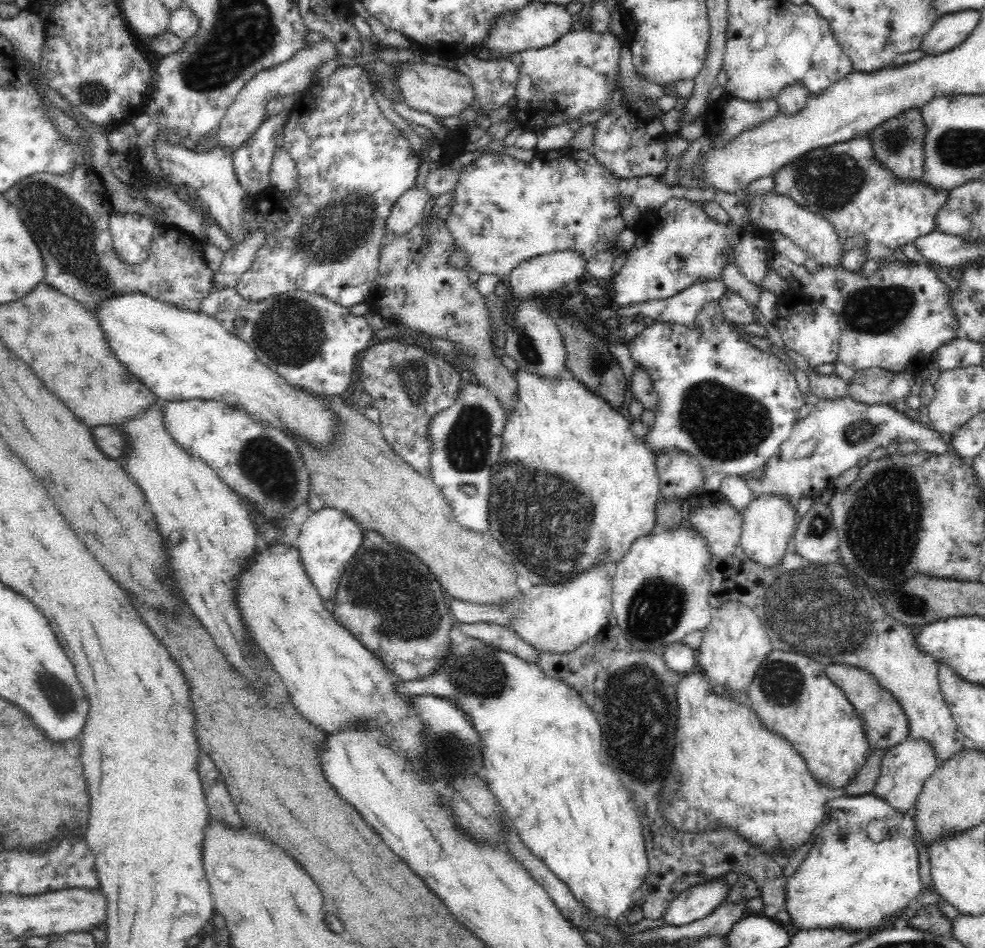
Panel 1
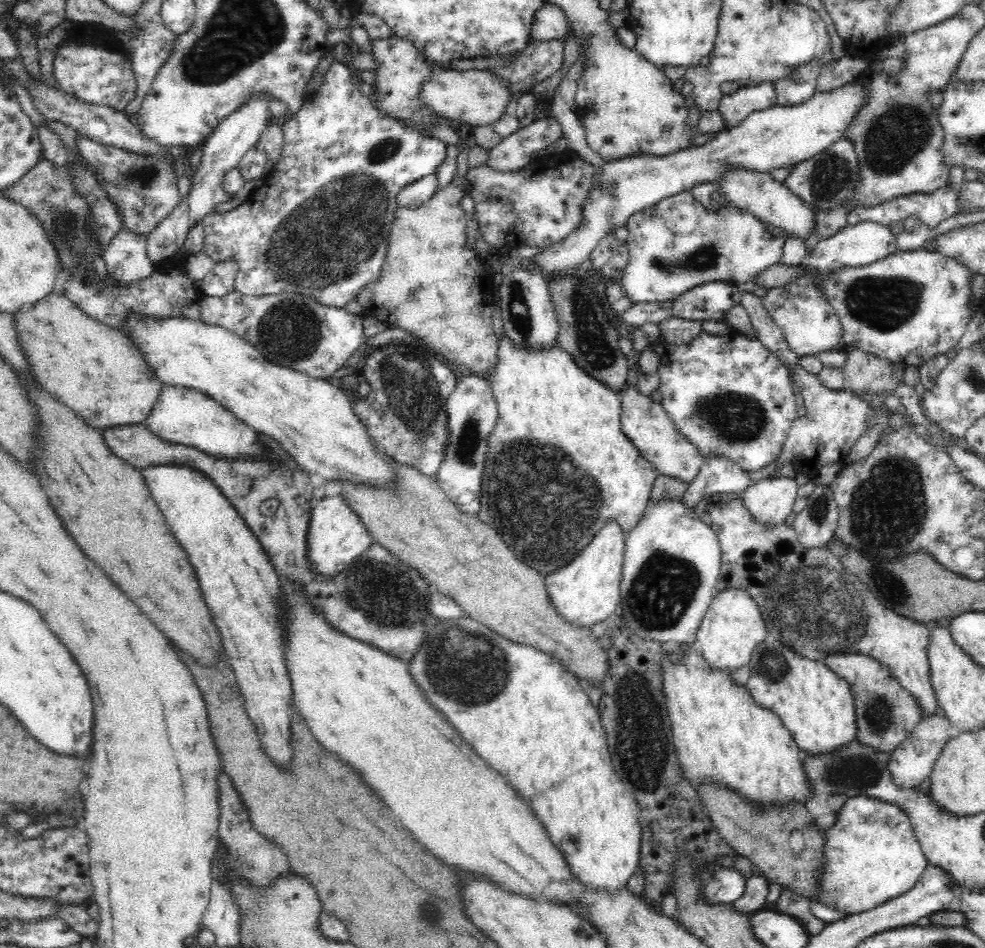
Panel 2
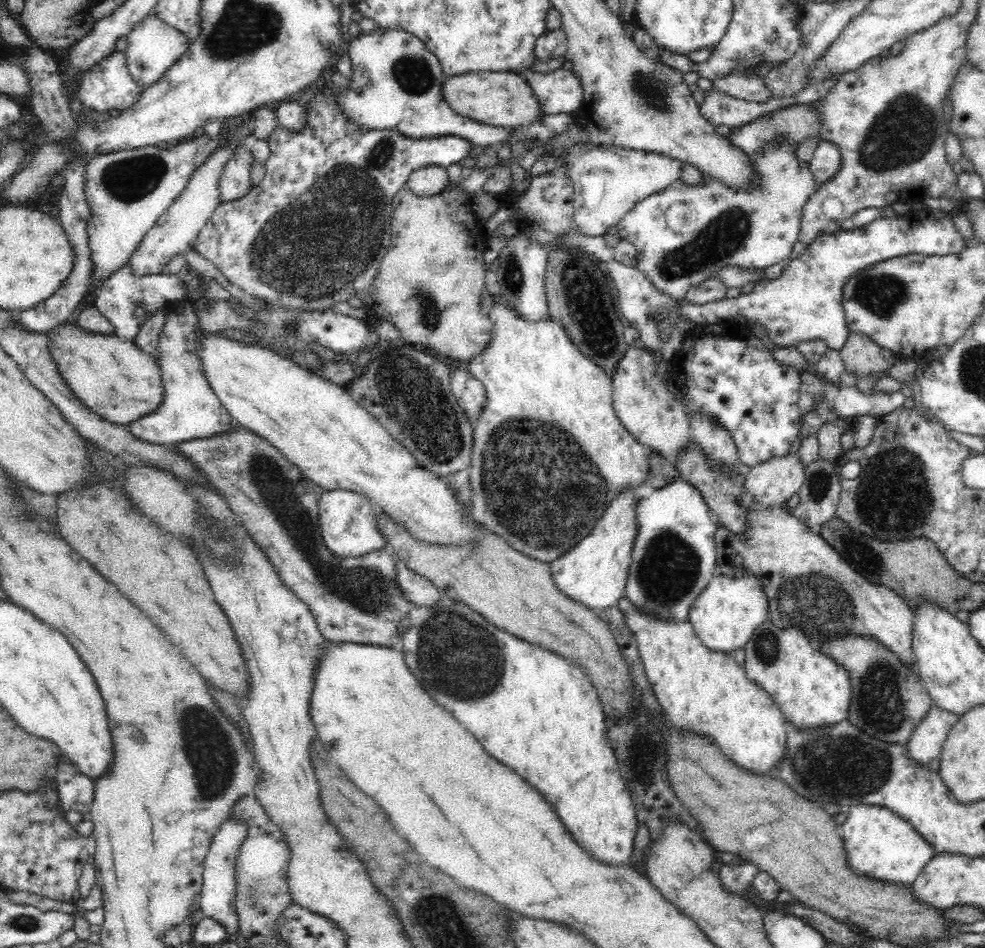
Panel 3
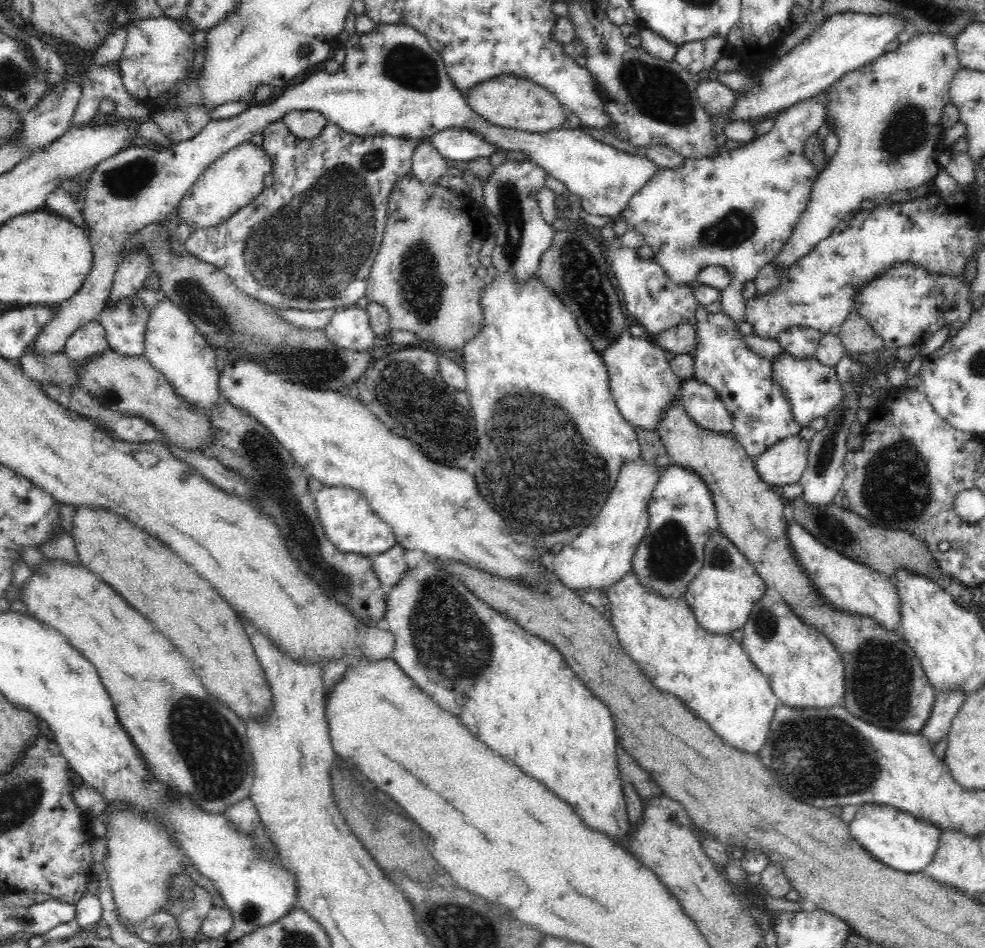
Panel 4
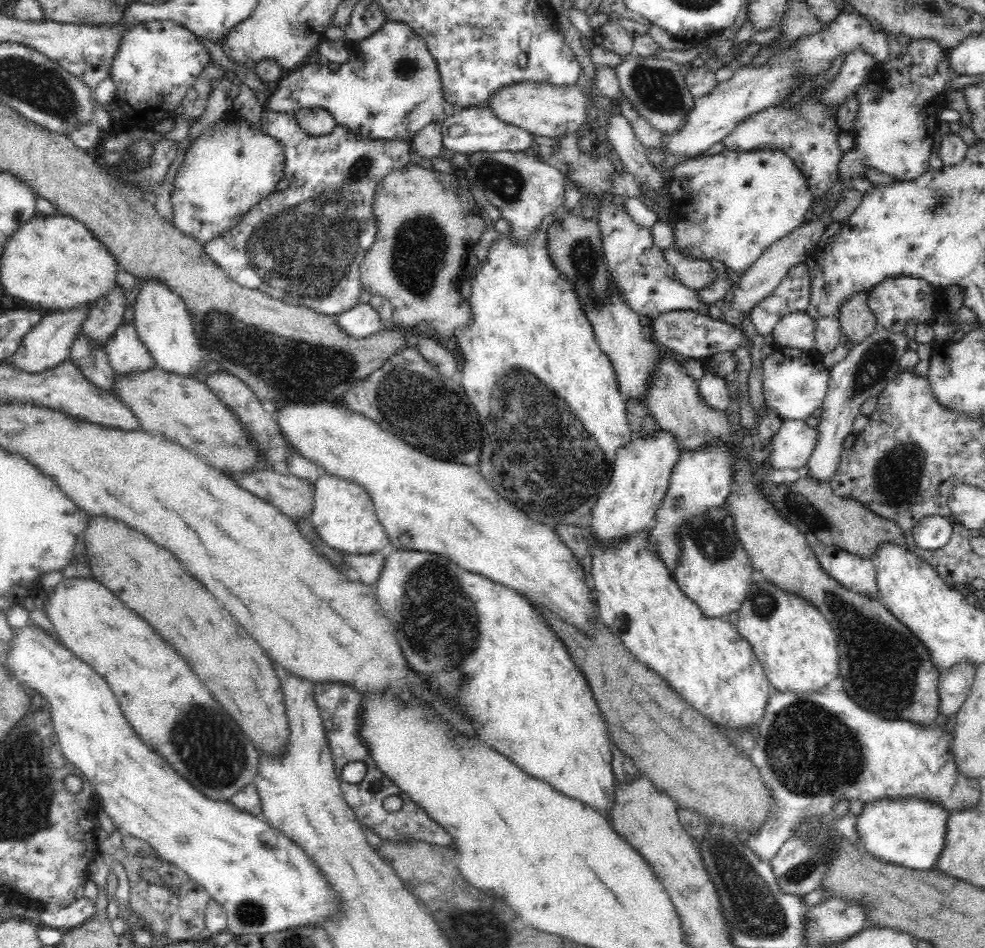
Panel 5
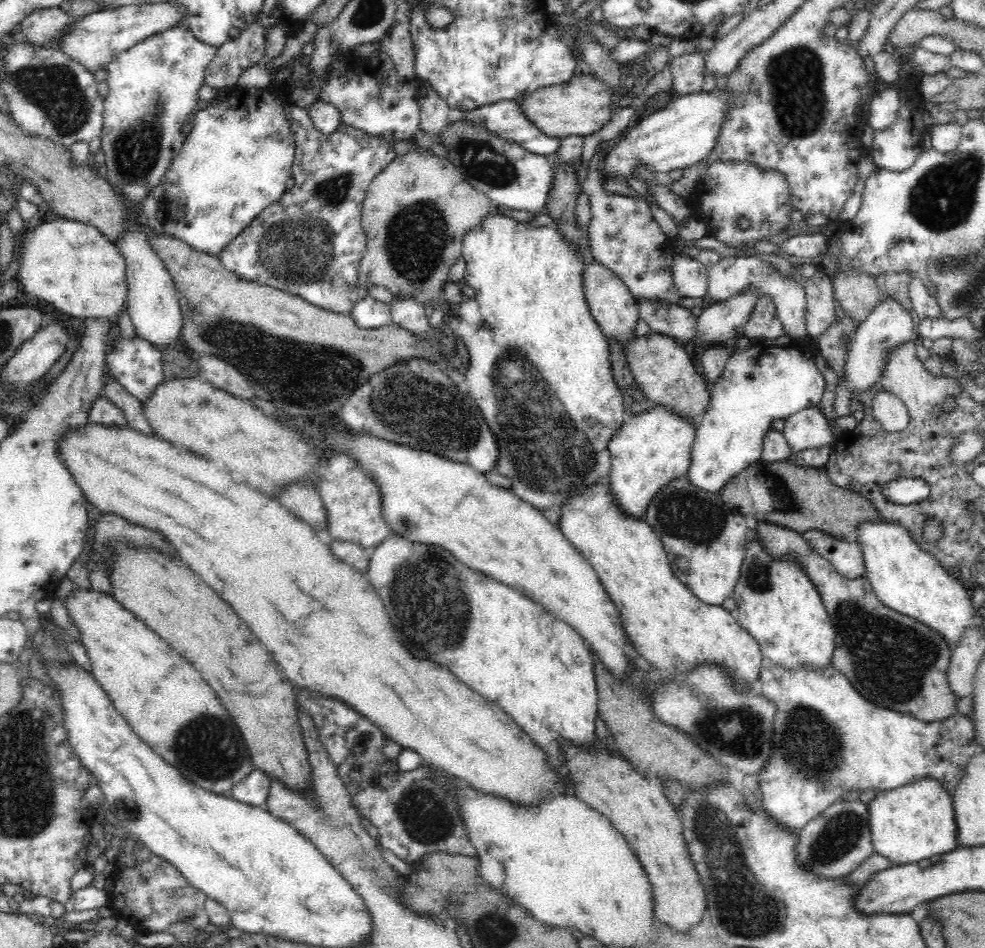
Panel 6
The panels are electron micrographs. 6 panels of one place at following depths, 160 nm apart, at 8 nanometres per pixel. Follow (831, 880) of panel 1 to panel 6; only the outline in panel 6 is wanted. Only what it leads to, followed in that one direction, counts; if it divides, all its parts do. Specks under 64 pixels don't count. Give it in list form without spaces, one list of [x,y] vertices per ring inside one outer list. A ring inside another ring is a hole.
[[[925,778],[908,786],[878,793],[867,807],[874,852],[890,860],[893,866],[916,864],[956,849],[958,839],[952,797],[934,779]]]

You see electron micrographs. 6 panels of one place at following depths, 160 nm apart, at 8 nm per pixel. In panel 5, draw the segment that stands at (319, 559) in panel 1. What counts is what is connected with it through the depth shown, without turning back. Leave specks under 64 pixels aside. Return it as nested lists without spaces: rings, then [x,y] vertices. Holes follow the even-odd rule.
[[[321,472],[314,487],[314,503],[309,517],[316,533],[330,548],[354,556],[366,556],[382,551],[390,540],[378,521],[373,502],[366,490],[354,482]]]

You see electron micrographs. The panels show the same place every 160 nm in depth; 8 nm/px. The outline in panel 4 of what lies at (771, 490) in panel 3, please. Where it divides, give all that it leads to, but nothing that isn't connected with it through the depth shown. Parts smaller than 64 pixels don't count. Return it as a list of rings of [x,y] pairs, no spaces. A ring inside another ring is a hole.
[[[797,435],[785,438],[754,459],[756,473],[762,482],[770,486],[771,489],[773,486],[782,488],[786,484],[796,484],[802,478],[804,469],[807,467],[808,452],[809,443],[802,438]]]

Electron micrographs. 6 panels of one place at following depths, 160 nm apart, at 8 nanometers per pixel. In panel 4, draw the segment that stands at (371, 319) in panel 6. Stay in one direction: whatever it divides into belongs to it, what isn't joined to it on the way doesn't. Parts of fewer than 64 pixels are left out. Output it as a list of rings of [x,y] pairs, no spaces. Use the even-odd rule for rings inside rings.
[[[363,304],[337,310],[322,329],[330,343],[348,350],[366,351],[374,340]]]

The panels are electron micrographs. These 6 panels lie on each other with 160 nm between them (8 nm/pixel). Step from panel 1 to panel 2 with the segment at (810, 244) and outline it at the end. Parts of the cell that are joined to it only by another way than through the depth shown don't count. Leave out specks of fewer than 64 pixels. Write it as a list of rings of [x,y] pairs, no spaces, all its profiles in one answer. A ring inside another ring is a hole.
[[[736,169],[724,175],[719,185],[734,208],[750,213],[758,220],[786,231],[789,238],[800,239],[805,242],[814,234],[816,228],[815,211],[783,183],[774,181],[770,173]]]

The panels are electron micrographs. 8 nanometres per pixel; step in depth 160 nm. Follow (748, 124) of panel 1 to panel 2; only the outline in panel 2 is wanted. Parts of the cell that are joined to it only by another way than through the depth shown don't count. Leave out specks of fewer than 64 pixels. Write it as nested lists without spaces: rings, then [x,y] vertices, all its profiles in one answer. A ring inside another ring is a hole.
[[[758,84],[754,88],[739,88],[734,94],[723,95],[718,113],[722,115],[725,130],[737,127],[749,114],[776,106],[773,84]]]

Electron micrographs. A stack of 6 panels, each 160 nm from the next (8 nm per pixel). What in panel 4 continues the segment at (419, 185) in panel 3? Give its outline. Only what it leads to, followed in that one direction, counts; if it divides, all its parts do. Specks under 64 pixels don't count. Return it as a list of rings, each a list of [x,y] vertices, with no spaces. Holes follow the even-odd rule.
[[[424,139],[420,141],[422,141],[422,146],[414,152],[411,173],[421,183],[438,185],[450,166],[428,141],[424,141]]]

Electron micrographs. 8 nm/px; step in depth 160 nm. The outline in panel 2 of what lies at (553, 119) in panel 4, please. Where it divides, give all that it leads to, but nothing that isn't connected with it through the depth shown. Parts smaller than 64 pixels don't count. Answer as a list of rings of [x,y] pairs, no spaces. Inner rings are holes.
[[[449,69],[435,70],[422,84],[418,97],[420,97],[420,104],[426,105],[430,111],[436,112],[446,120],[466,122],[473,128],[490,125],[505,112],[512,111],[511,105],[508,105],[511,95],[503,83],[499,82],[494,74],[477,69],[461,70],[460,72]]]

